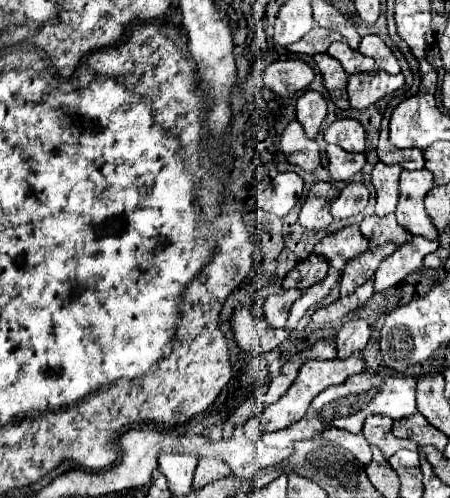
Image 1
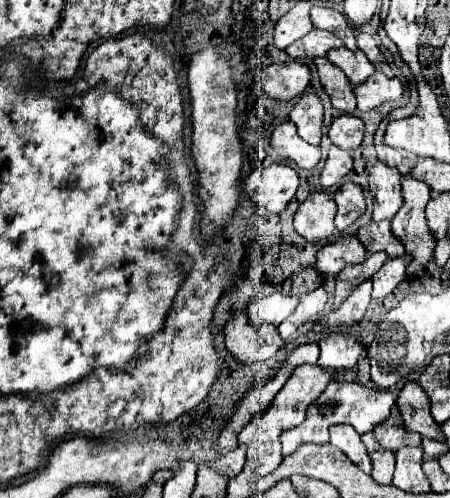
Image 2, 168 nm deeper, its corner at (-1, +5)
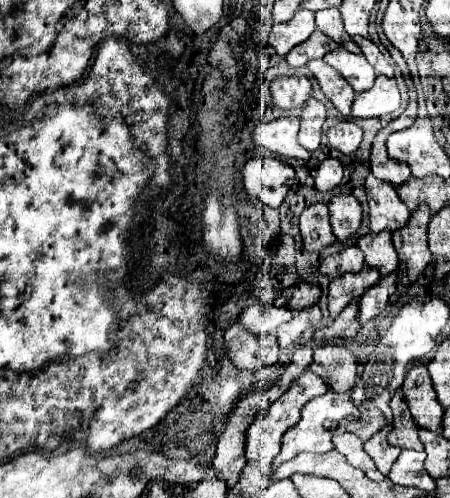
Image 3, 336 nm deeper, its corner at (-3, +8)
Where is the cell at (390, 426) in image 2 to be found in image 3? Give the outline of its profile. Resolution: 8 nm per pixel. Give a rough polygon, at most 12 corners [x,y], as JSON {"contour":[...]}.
{"contour":[[400,392],[390,406],[394,430],[388,442],[398,448],[424,450],[408,404]]}

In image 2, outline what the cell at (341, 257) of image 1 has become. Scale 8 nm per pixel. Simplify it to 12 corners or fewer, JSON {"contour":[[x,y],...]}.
{"contour":[[352,233],[324,245],[316,255],[322,275],[366,259],[364,245]]}

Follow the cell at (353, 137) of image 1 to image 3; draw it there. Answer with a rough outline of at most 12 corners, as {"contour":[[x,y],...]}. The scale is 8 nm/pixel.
{"contour":[[338,122],[328,130],[328,142],[342,154],[358,150],[362,128]]}

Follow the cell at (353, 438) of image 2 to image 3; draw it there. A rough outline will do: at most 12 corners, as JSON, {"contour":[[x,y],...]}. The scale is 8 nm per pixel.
{"contour":[[354,434],[334,436],[334,446],[348,464],[382,482],[374,460]]}

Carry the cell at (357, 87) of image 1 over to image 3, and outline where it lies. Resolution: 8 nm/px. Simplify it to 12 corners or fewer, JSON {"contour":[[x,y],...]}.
{"contour":[[378,76],[356,96],[352,118],[380,118],[398,110],[394,78]]}

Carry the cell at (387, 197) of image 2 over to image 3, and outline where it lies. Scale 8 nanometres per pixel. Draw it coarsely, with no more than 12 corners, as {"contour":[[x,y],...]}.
{"contour":[[366,178],[372,232],[394,232],[410,220],[396,190]]}

